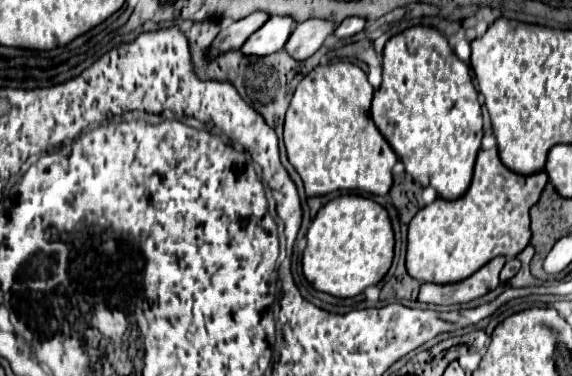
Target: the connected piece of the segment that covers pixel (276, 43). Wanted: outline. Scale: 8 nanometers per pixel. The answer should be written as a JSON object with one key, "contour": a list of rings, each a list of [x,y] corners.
{"contour":[[[270,17],[270,21],[266,21],[244,45],[242,45],[242,53],[248,55],[268,55],[268,53],[276,53],[280,49],[284,49],[288,35],[292,33],[296,21],[292,21],[290,17]]]}

